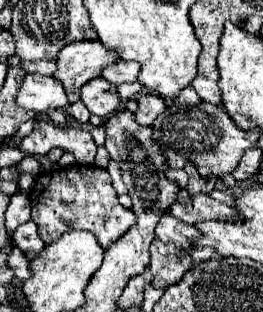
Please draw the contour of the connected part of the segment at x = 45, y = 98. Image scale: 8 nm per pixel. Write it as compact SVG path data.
M28 74L24 78L16 102L18 106L34 112L48 112L56 108L62 110L70 104L60 80L42 74Z

